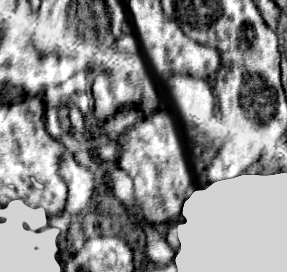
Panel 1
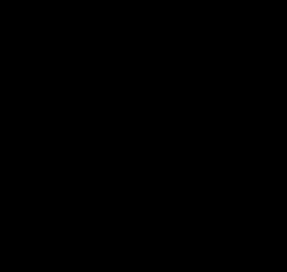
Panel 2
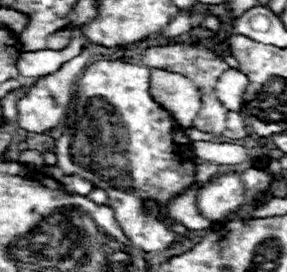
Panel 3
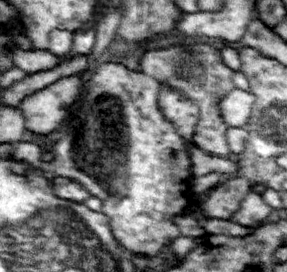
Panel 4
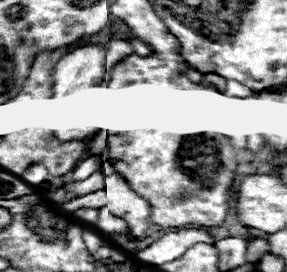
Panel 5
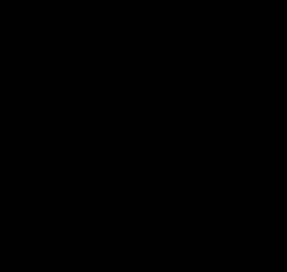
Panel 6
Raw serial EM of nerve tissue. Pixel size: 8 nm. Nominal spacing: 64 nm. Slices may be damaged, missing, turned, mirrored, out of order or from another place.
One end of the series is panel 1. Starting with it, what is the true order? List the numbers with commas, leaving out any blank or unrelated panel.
1, 5, 3, 4

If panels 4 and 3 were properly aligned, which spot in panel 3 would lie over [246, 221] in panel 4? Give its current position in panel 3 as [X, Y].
[253, 204]

